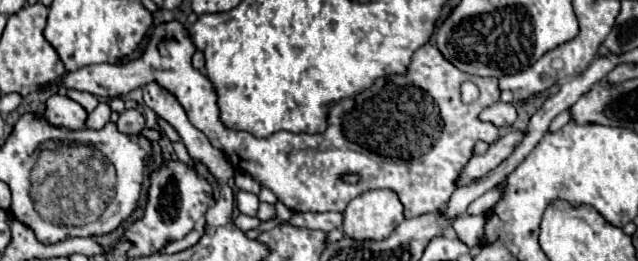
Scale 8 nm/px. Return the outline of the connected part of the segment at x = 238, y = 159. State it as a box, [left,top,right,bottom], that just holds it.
[60,21,500,219]

